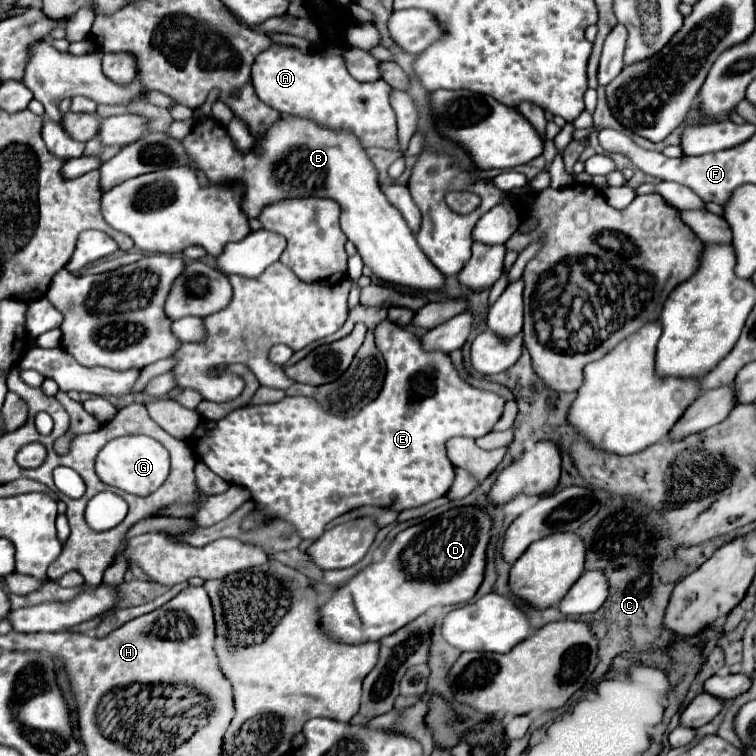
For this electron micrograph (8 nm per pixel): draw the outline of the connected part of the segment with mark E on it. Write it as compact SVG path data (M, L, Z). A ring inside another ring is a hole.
M383 320L375 330L375 344L385 356L387 376L379 396L357 416L337 418L327 414L315 398L291 396L275 404L233 410L219 422L201 422L189 438L189 446L197 458L217 476L229 484L241 484L251 492L255 510L241 520L243 532L271 520L285 520L297 530L301 540L317 540L333 518L355 508L381 506L403 512L437 500L449 492L455 480L455 468L447 458L447 440L455 436L485 436L503 414L505 400L501 396L467 386L455 372L449 354L425 354L419 338L397 324Z

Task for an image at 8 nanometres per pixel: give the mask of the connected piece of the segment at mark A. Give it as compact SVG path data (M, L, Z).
M271 46L269 50L261 52L255 58L253 72L251 72L253 86L257 90L257 96L267 102L271 108L285 116L299 116L299 118L309 118L311 122L329 128L329 130L345 130L351 132L359 138L363 148L369 146L381 146L381 148L391 148L399 150L397 144L397 122L395 122L395 112L389 104L389 92L391 86L387 82L375 80L375 82L357 82L351 78L347 72L345 64L337 56L327 56L327 54L303 54L295 46Z

